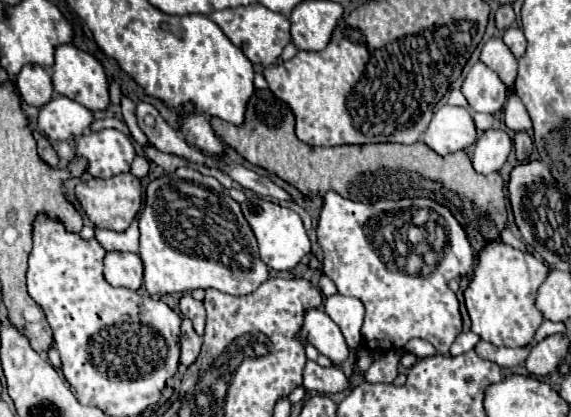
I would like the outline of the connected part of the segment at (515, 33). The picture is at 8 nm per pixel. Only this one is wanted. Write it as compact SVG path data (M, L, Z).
M509 27L509 29L505 29L503 41L505 41L505 45L511 49L511 53L513 53L517 59L519 59L519 57L525 53L525 49L527 49L527 39L525 39L525 35L523 35L523 31L521 31L519 27Z

